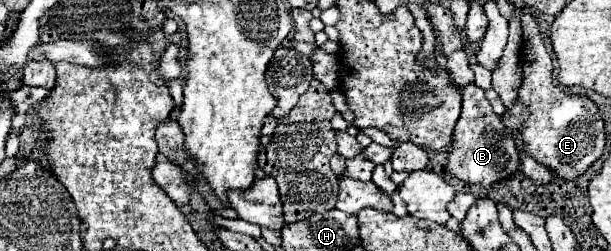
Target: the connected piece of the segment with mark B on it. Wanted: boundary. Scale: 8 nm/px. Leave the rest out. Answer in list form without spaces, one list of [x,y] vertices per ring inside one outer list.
[[[473,82],[461,86],[459,90],[461,90],[461,116],[453,132],[447,170],[467,184],[483,184],[483,188],[487,188],[489,184],[503,180],[519,170],[519,154],[515,150],[513,140],[509,136],[503,136],[507,130],[501,124],[501,116],[497,116],[491,110],[485,92],[477,88]]]

